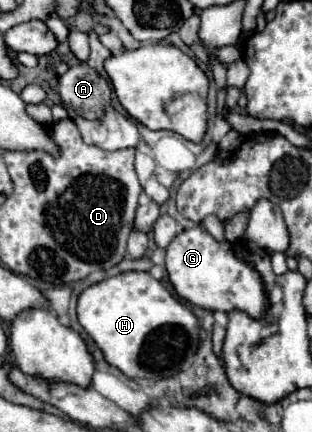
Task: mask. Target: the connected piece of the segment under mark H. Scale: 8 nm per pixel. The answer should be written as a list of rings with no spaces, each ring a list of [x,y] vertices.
[[[145,271],[119,273],[87,287],[79,295],[77,317],[103,351],[105,361],[129,379],[171,377],[191,365],[199,347],[197,317]]]

